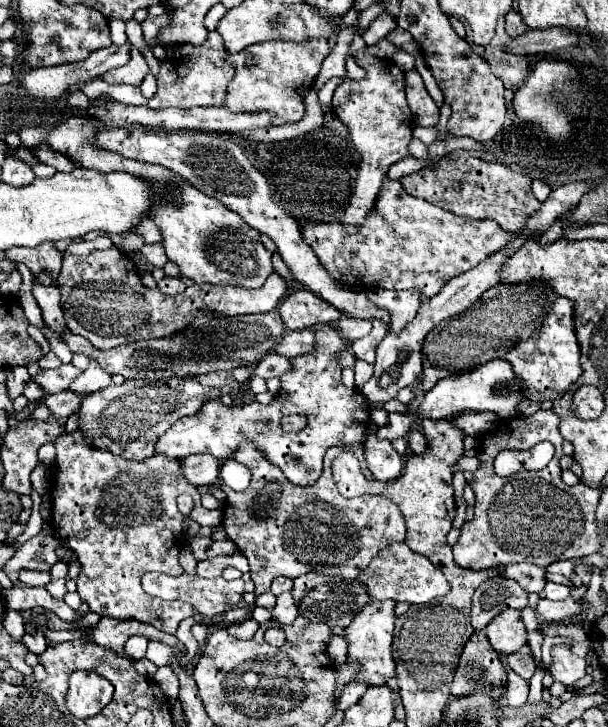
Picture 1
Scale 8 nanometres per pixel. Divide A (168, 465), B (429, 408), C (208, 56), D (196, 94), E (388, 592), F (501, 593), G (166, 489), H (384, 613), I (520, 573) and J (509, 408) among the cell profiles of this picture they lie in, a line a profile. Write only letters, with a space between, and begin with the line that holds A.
A G
B J
C D
E
F
H
I

